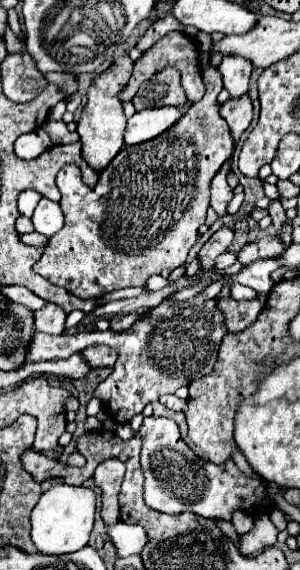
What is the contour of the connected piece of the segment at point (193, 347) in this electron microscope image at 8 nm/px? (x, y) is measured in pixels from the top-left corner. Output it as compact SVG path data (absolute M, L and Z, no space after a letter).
M200 295L184 303L160 303L152 313L140 319L126 331L92 331L92 333L60 333L46 335L34 331L26 361L48 361L48 359L66 359L74 353L84 351L88 345L108 345L118 351L118 371L124 371L124 377L114 377L114 381L102 381L94 397L102 399L108 413L118 423L128 423L136 413L142 413L146 403L158 401L166 393L174 393L182 385L190 385L194 379L204 377L212 371L216 361L218 345L226 335L224 315L216 309L216 301L208 301Z

